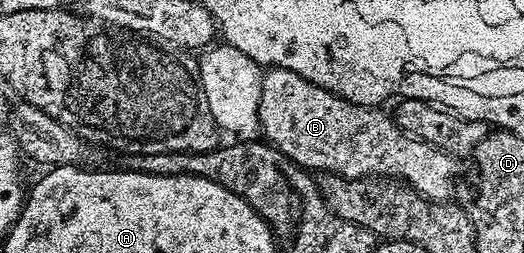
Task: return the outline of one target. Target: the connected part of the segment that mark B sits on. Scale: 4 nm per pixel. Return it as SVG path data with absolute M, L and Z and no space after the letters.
M279 67L269 68L263 74L260 89L260 125L265 142L284 153L290 160L303 169L314 173L343 175L346 179L368 179L385 177L405 181L413 191L419 191L426 199L446 201L454 191L455 156L441 151L423 139L415 139L413 135L398 128L389 114L386 115L377 106L361 107L334 95L328 89Z

